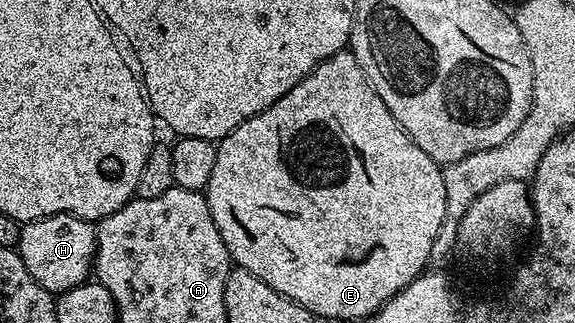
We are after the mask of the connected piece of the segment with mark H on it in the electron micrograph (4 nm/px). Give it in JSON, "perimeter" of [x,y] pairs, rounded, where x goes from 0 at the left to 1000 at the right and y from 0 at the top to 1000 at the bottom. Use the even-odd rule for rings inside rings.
{"perimeter":[[[78,669],[71,681],[38,690],[37,743],[28,771],[40,799],[40,824],[54,836],[54,861],[61,861],[61,873],[68,873],[75,898],[104,910],[157,864],[169,789],[169,709],[157,684],[139,681],[134,669]]]}

